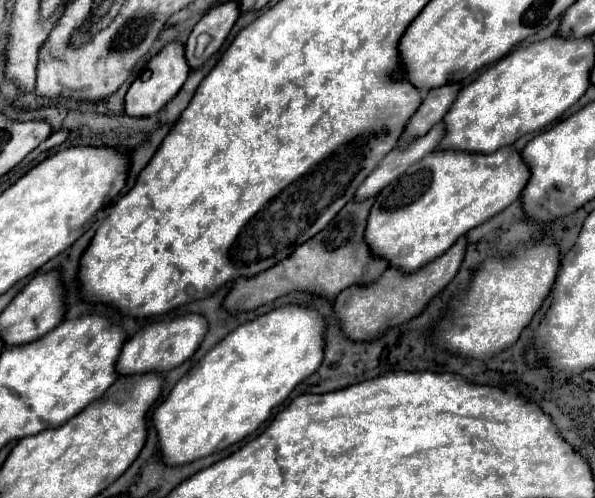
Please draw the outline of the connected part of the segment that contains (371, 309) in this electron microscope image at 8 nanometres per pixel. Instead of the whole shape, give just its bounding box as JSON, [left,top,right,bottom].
[334,236,466,340]

